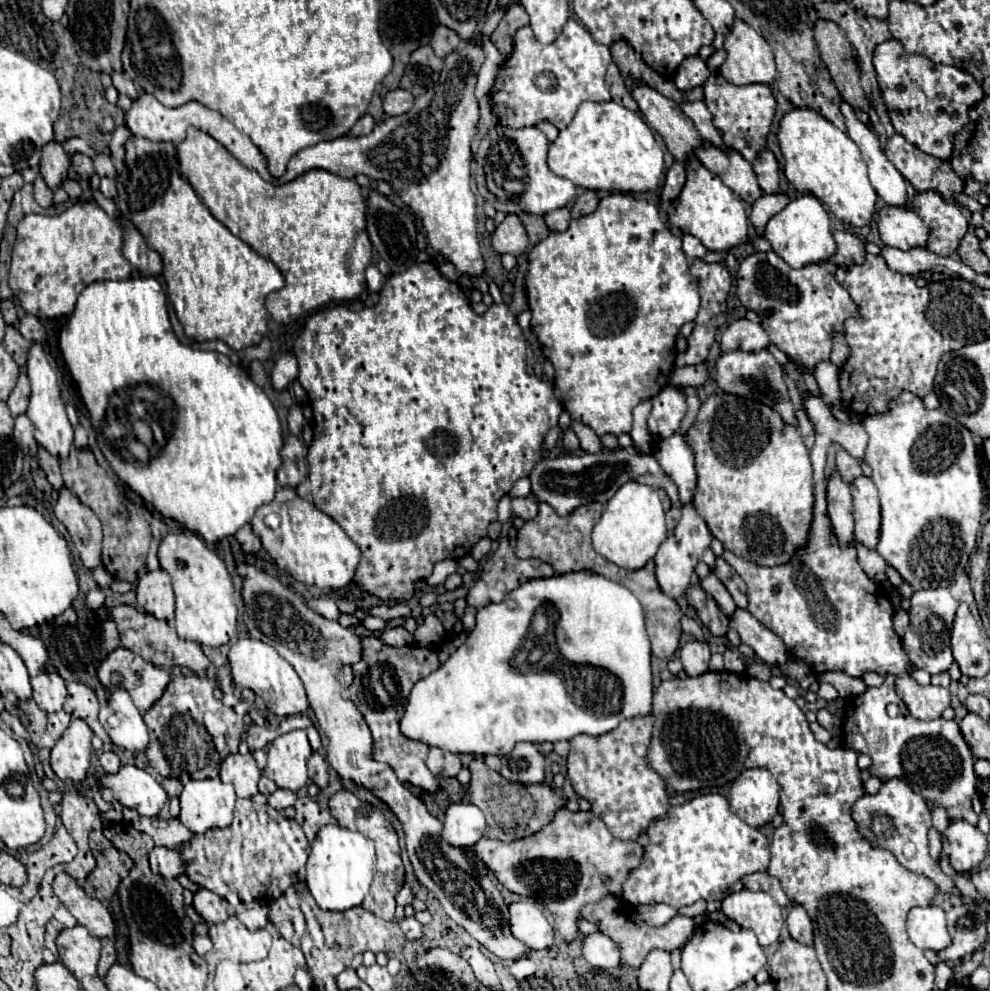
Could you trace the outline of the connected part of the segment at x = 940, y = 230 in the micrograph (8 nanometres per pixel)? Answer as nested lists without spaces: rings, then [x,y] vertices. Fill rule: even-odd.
[[[934,190],[918,192],[912,198],[912,208],[930,230],[926,250],[940,256],[954,254],[968,230],[968,218],[960,212],[960,208],[946,202],[946,198]]]

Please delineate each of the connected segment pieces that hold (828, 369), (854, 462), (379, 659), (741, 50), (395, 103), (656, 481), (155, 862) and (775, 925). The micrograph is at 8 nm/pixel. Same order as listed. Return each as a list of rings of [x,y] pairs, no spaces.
[[[830,360],[826,362],[818,362],[818,366],[814,368],[814,378],[818,382],[820,394],[824,398],[824,402],[828,404],[828,408],[832,410],[832,414],[840,420],[840,422],[850,422],[850,416],[846,410],[842,410],[842,402],[840,402],[840,390],[838,390],[838,366],[832,364]]]
[[[840,450],[836,454],[836,468],[846,484],[850,484],[850,482],[854,482],[854,478],[862,476],[862,462],[864,460],[850,456],[846,450]]]
[[[364,636],[362,638],[362,658],[360,662],[354,664],[354,682],[344,690],[344,696],[348,700],[352,700],[356,704],[356,708],[362,712],[370,732],[372,732],[372,758],[378,762],[384,762],[388,766],[392,766],[392,770],[396,772],[400,782],[410,782],[428,793],[435,793],[439,789],[439,784],[436,782],[436,776],[428,770],[426,766],[426,754],[428,754],[428,744],[410,740],[406,736],[400,734],[398,730],[398,722],[400,722],[400,712],[406,706],[406,698],[412,690],[412,686],[420,680],[426,678],[430,672],[434,672],[440,666],[436,650],[434,648],[424,648],[424,646],[402,646],[402,648],[394,648],[394,646],[386,646],[378,636]]]
[[[740,18],[734,20],[730,34],[724,38],[724,50],[728,52],[728,58],[724,60],[724,64],[720,66],[720,74],[736,86],[744,86],[744,84],[772,84],[776,80],[776,64],[774,64],[774,54],[770,44],[754,30],[750,28],[746,22],[742,22]]]
[[[396,88],[390,90],[384,98],[384,112],[388,116],[398,116],[398,114],[406,114],[414,104],[414,96],[408,90]]]
[[[632,446],[630,448],[618,448],[618,450],[604,450],[600,454],[566,454],[558,458],[542,458],[530,472],[530,482],[532,482],[532,494],[538,498],[538,502],[550,504],[558,514],[566,516],[570,510],[576,510],[578,506],[586,502],[602,502],[606,504],[616,490],[630,482],[636,480],[640,484],[648,484],[652,488],[664,488],[674,502],[674,506],[682,508],[678,500],[678,490],[670,476],[660,468],[660,464],[648,456],[636,452]]]
[[[156,846],[150,850],[150,868],[154,874],[160,874],[164,878],[176,878],[178,874],[184,874],[184,864],[180,860],[180,854],[170,848]]]
[[[748,888],[726,896],[722,900],[722,912],[742,928],[754,930],[762,948],[779,940],[784,926],[783,910],[778,902],[774,902],[770,894],[754,892]]]

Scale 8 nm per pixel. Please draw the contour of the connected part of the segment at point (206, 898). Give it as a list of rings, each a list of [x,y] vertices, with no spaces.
[[[200,888],[198,892],[194,892],[192,906],[204,918],[206,924],[218,924],[218,922],[224,922],[228,918],[228,912],[222,904],[222,898],[206,888]]]

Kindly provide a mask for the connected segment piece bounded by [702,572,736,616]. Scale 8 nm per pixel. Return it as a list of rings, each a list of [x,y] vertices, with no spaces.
[[[710,572],[710,576],[702,580],[702,588],[706,590],[706,594],[710,594],[710,596],[718,602],[720,610],[722,610],[726,616],[732,616],[732,614],[734,614],[736,604],[734,604],[734,600],[732,600],[730,592],[726,590],[726,586],[716,578],[714,572]]]

